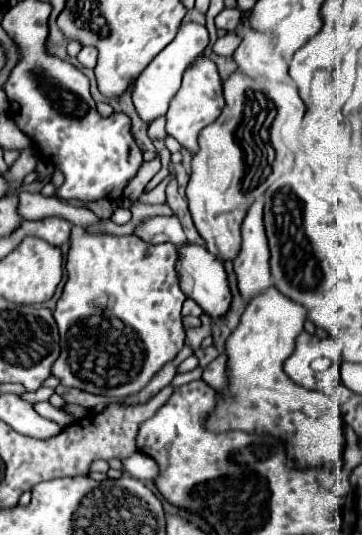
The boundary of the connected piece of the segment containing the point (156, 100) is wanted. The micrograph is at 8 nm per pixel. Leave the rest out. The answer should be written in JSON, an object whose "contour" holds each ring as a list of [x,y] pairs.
{"contour":[[[183,24],[175,36],[175,40],[165,46],[151,62],[149,66],[137,76],[137,80],[133,82],[131,86],[131,100],[137,108],[137,114],[141,116],[141,120],[145,124],[151,124],[153,120],[161,118],[167,114],[167,108],[169,108],[169,102],[173,100],[173,96],[177,94],[179,86],[181,86],[181,78],[183,78],[183,72],[187,70],[187,66],[199,56],[205,52],[205,48],[209,46],[209,32],[205,26],[199,26],[199,24]]]}

